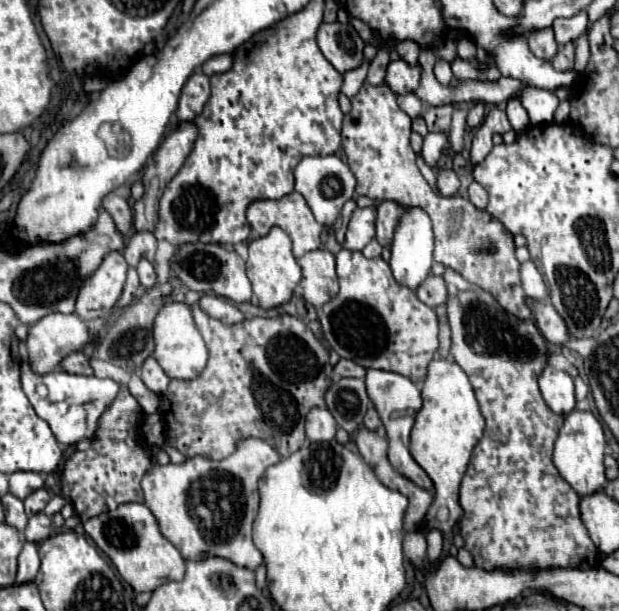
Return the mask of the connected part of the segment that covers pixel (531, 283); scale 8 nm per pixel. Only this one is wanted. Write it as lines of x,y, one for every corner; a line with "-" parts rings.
533,262
521,264
521,278
523,278
523,288
525,288
529,298
533,298
535,302
547,302
549,300
549,290
547,290
543,276
539,274
539,270
535,268

